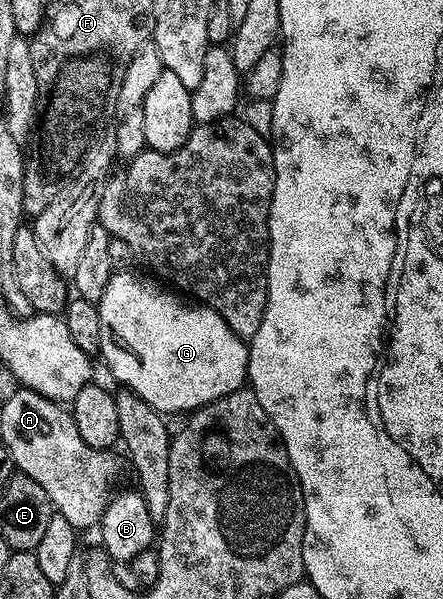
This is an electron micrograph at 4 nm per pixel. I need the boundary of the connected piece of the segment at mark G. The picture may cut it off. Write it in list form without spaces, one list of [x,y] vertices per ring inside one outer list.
[[[133,270],[115,271],[108,281],[108,289],[104,289],[104,297],[97,303],[100,359],[110,366],[111,373],[122,382],[121,386],[136,392],[148,405],[163,413],[193,413],[233,391],[243,390],[250,370],[250,353],[242,338],[232,333],[224,317],[197,301],[187,301],[153,278],[141,279],[134,274]]]

